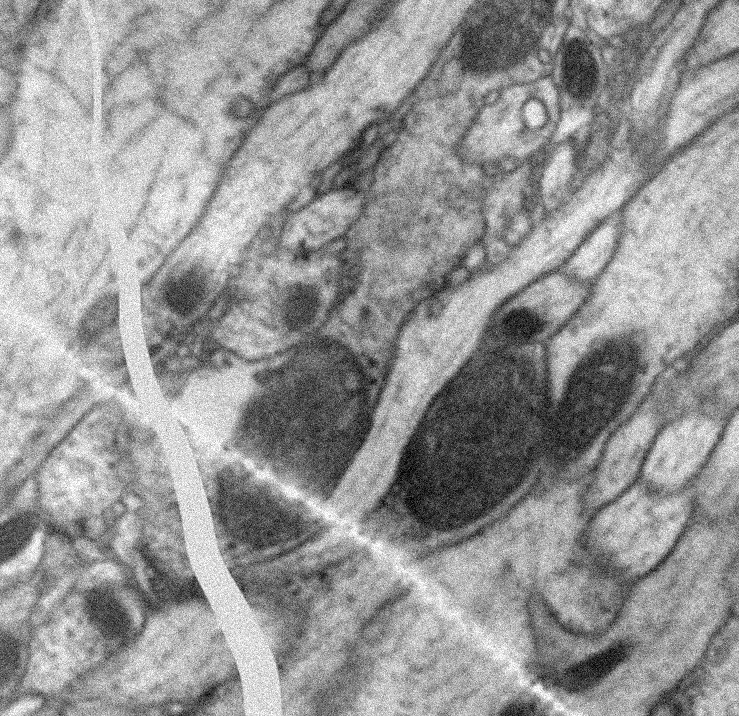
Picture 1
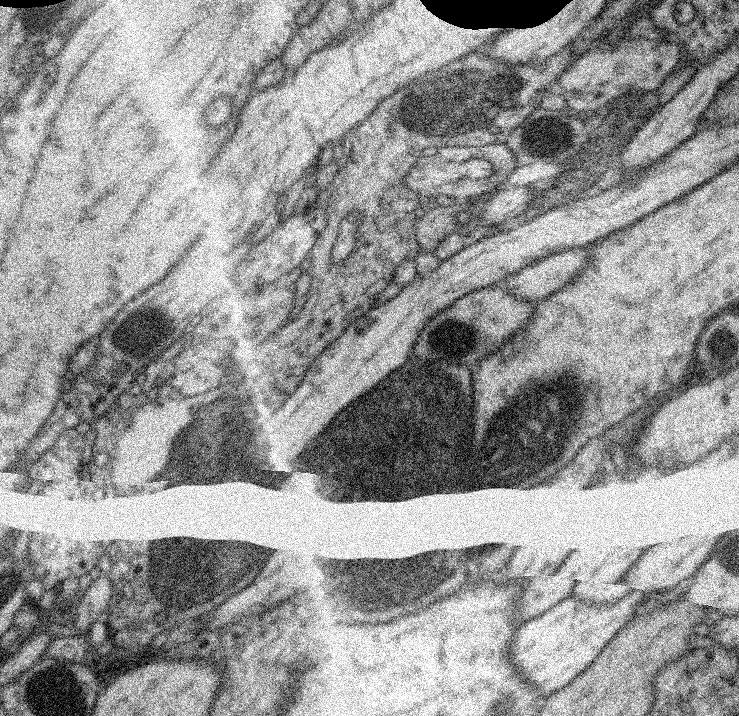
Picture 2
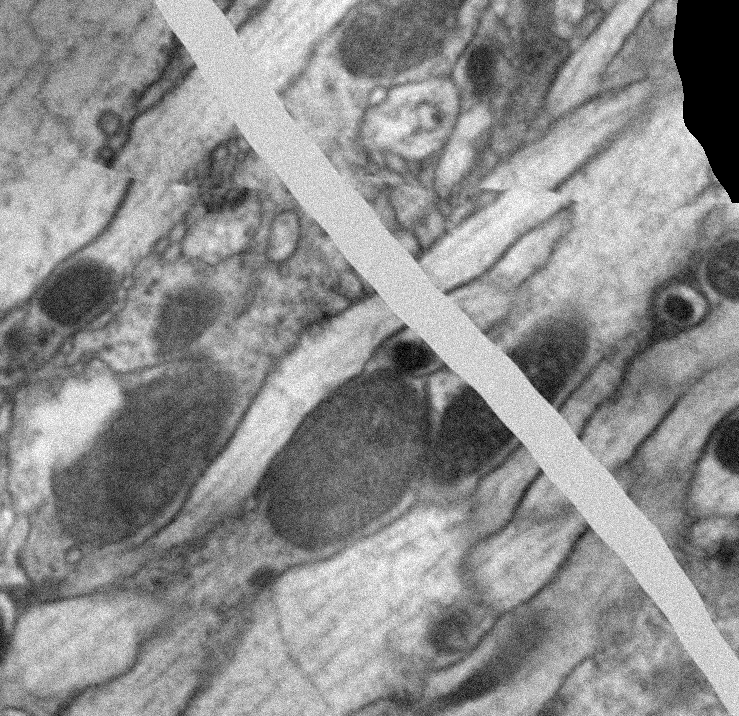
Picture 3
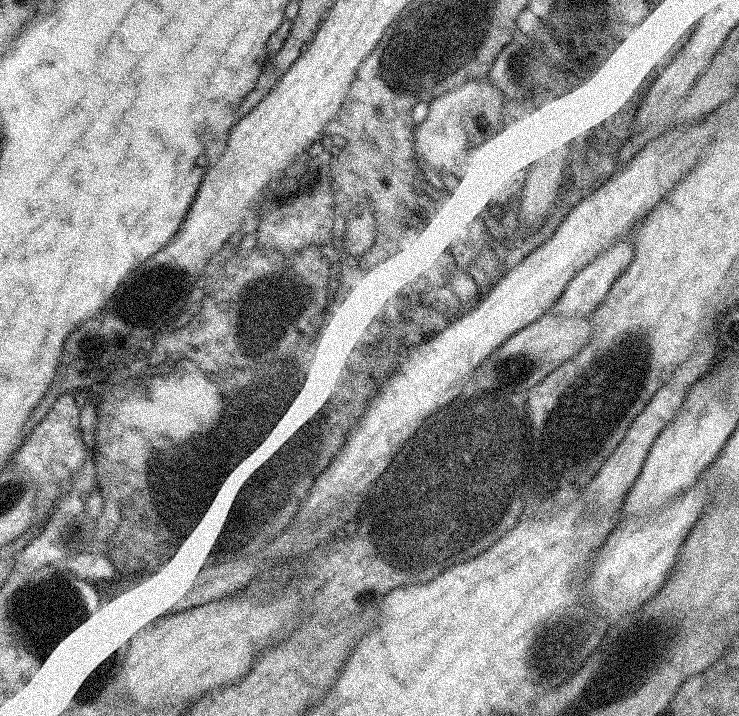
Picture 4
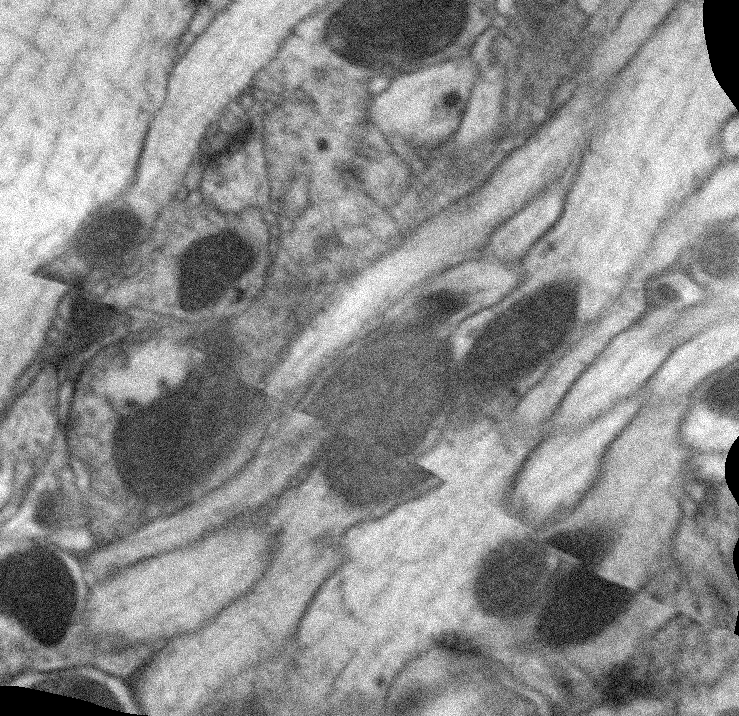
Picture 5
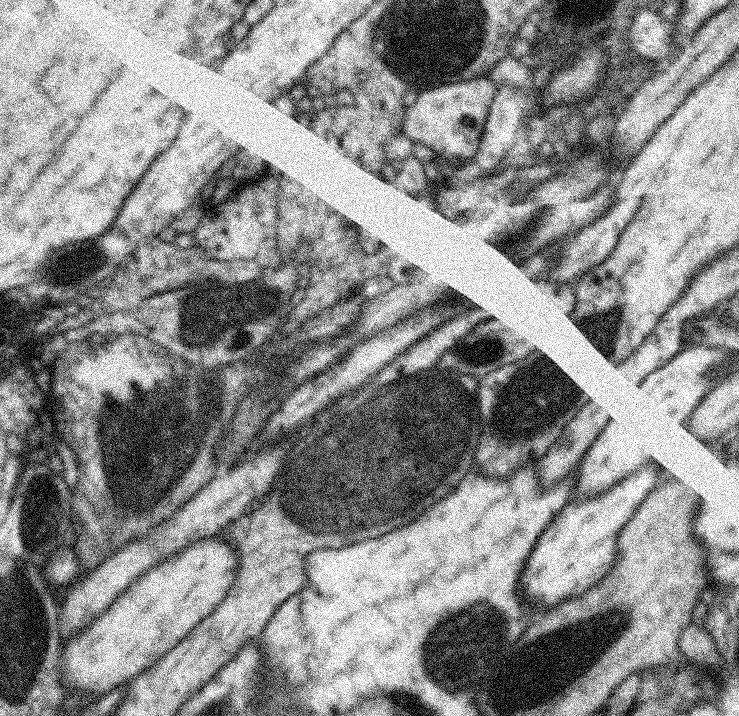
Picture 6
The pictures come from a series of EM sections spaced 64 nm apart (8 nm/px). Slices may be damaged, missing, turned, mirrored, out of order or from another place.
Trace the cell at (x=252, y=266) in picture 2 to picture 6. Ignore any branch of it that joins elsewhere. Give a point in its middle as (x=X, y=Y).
(x=246, y=229)

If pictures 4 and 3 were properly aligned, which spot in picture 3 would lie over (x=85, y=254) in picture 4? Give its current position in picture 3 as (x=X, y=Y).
(x=21, y=237)

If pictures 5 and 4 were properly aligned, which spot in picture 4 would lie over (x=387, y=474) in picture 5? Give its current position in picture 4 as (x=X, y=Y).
(x=436, y=534)

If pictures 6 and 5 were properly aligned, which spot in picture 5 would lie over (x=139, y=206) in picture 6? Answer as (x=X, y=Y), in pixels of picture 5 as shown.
(x=153, y=164)

